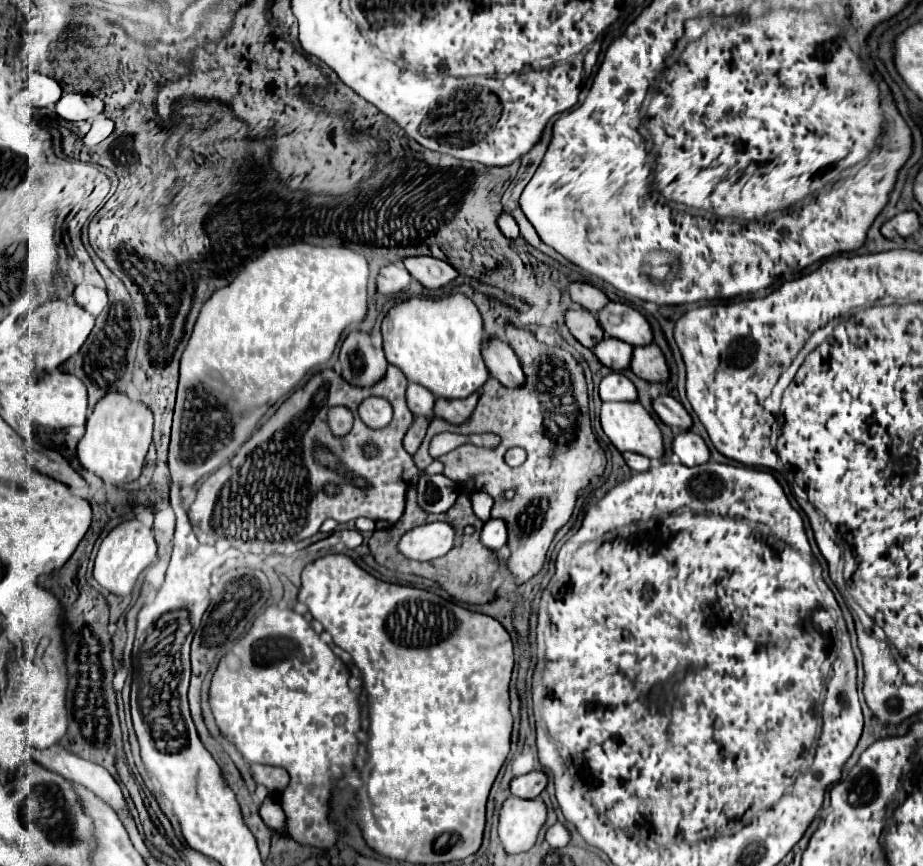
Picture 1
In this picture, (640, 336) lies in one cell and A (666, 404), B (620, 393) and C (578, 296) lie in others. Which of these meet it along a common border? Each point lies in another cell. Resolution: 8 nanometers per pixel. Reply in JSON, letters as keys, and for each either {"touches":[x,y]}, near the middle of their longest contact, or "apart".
{"A":"apart","B":"apart","C":{"touches":[602,308]}}

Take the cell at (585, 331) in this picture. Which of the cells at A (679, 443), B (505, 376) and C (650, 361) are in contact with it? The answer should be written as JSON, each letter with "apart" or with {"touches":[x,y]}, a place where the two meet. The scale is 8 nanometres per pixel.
{"A":"apart","B":"apart","C":"apart"}

